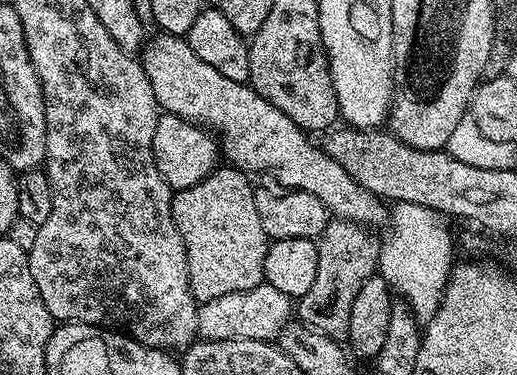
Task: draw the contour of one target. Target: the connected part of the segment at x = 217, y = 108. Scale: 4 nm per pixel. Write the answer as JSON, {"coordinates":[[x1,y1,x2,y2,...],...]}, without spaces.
{"coordinates":[[158,33,141,48,140,62,148,81,152,85,152,93,156,97,159,108,171,115,178,115,181,119,187,119,189,123,197,123,199,127,206,128,220,140,220,151,227,164,233,165,240,171,247,173,269,173,275,175,287,189,297,189,304,193,312,193,312,197,320,197,324,201,326,210,331,216,339,219,350,219,354,223,361,223,363,227,378,229,388,219,388,207,381,195,373,195,368,189,364,189,321,146,313,143,311,136,302,128,297,127,292,117,285,115,276,105,272,105,260,93,256,93,253,87,245,83,228,81,224,73,216,73,212,65,200,61,196,53,186,43,185,38,177,35]]}

